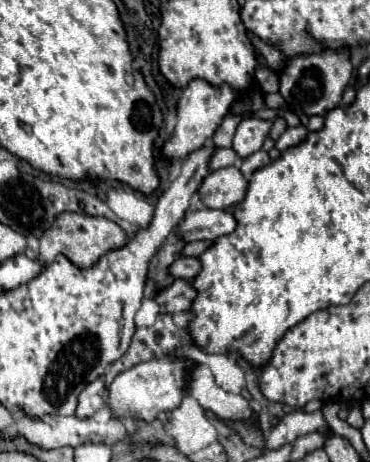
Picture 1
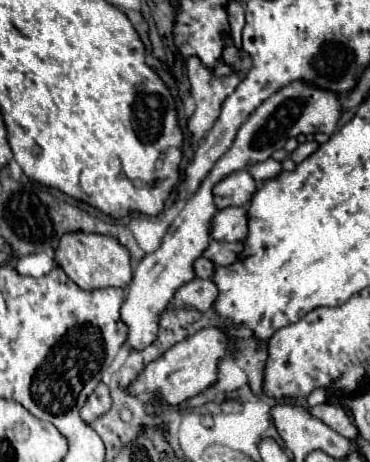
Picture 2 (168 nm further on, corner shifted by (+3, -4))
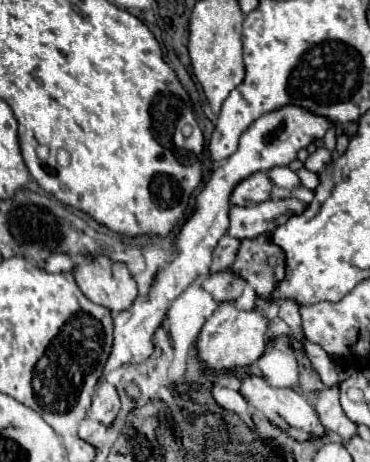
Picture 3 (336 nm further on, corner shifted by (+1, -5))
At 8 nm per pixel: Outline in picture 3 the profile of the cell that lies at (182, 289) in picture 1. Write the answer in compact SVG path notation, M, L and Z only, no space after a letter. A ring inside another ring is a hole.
M224 270L224 272L216 272L212 274L206 282L204 282L204 288L212 294L212 298L216 302L232 302L236 300L242 290L246 288L246 280L238 278L232 270Z

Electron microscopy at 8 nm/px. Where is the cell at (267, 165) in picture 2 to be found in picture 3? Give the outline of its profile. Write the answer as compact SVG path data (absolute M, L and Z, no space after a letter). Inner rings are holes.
M282 166L282 168L272 168L272 170L268 172L268 176L270 176L270 180L272 180L276 186L286 188L286 190L296 190L296 188L300 186L300 178L298 178L290 168L286 168L286 166Z

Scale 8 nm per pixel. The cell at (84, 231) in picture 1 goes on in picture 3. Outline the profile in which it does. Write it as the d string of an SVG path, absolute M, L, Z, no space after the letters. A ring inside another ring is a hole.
M90 256L90 262L76 266L74 278L86 298L108 308L112 314L128 310L138 296L128 268L104 256Z

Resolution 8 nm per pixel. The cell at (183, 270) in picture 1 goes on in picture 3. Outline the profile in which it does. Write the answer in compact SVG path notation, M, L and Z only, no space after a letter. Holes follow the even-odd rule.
M228 234L222 236L220 242L218 242L218 248L214 248L214 260L212 260L210 270L212 272L222 272L222 270L230 268L234 264L236 254L238 254L238 246L240 246L238 238L232 238Z

